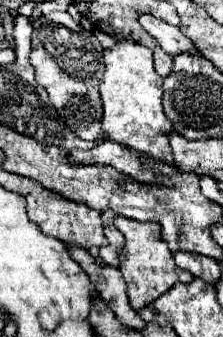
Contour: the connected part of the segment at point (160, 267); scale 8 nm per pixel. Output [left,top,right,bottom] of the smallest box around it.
[114,217,194,309]

